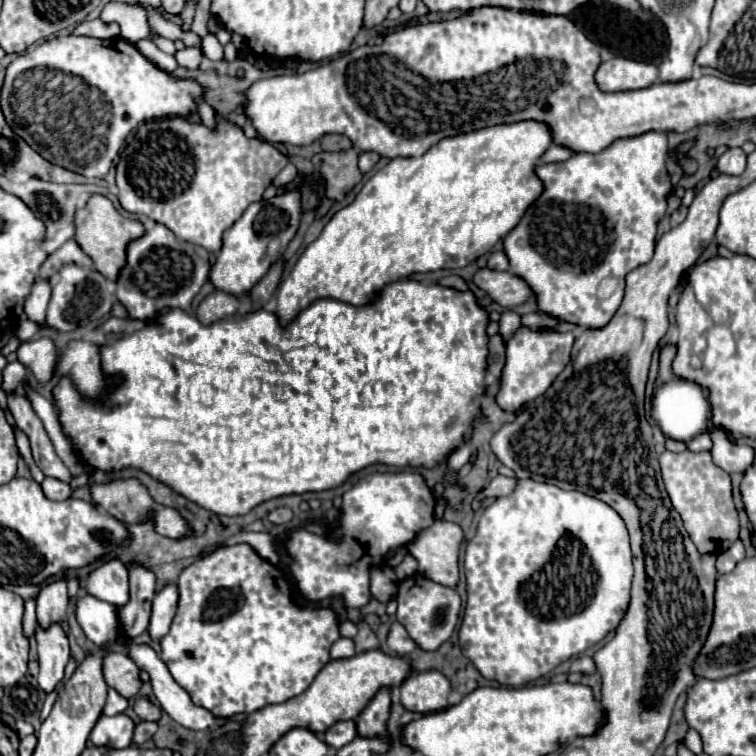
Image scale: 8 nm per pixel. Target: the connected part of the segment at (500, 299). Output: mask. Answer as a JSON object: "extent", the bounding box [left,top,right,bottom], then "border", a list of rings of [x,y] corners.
{"extent":[474,269,534,307],"border":[[[480,269],[474,277],[474,283],[484,289],[496,303],[502,307],[516,307],[530,301],[534,291],[530,285],[514,273],[500,273],[492,269]]]}

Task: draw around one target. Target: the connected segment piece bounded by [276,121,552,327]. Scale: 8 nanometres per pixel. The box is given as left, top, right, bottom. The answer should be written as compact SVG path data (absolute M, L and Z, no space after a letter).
M522 121L446 137L422 157L392 159L364 183L348 207L334 213L320 237L306 247L290 275L282 281L276 309L280 325L292 323L300 311L318 299L332 297L350 305L370 305L384 285L406 275L466 267L480 255L486 255L518 225L526 207L542 193L542 181L534 175L534 165L550 145L552 135L544 123Z

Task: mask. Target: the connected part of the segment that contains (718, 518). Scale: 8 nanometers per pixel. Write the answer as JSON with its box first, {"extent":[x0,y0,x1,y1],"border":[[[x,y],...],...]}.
{"extent":[658,449,740,553],"border":[[[666,449],[658,461],[660,461],[666,493],[674,509],[680,513],[684,529],[694,541],[694,545],[698,547],[698,551],[724,553],[738,539],[738,533],[740,533],[738,509],[732,497],[730,475],[718,465],[714,465],[710,451],[672,453]]]}

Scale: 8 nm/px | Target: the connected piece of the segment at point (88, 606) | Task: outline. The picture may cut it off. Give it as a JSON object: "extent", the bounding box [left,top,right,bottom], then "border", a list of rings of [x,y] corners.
{"extent":[76,595,118,645],"border":[[[84,595],[76,599],[76,619],[94,645],[104,645],[118,637],[116,607],[96,599],[94,595]]]}

